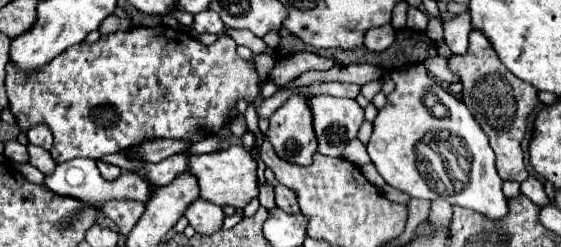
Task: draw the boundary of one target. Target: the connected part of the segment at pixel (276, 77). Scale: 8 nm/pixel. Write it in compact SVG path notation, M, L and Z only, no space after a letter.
M298 52L276 62L276 66L270 72L270 78L274 80L276 86L282 86L306 70L330 70L334 64L336 64L334 60L322 58L314 52Z

